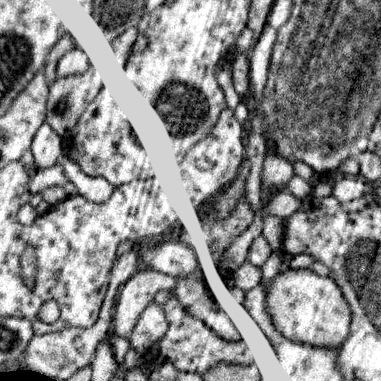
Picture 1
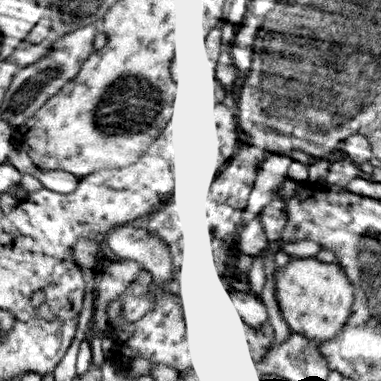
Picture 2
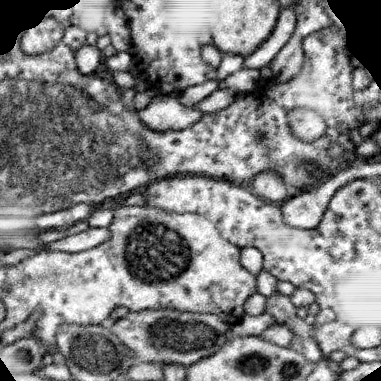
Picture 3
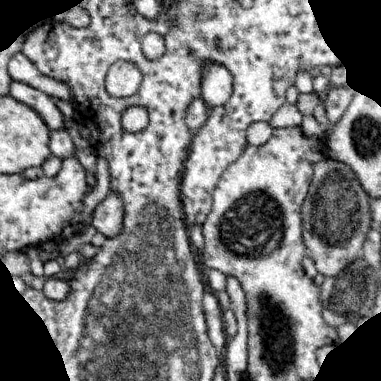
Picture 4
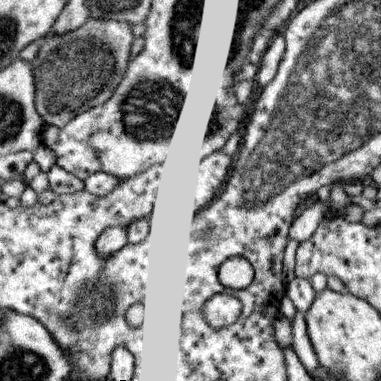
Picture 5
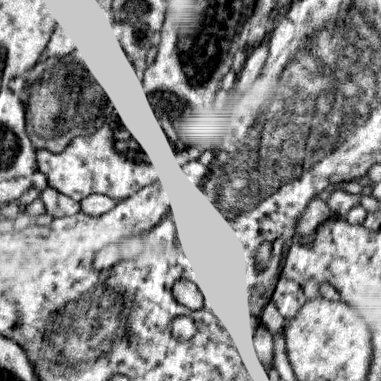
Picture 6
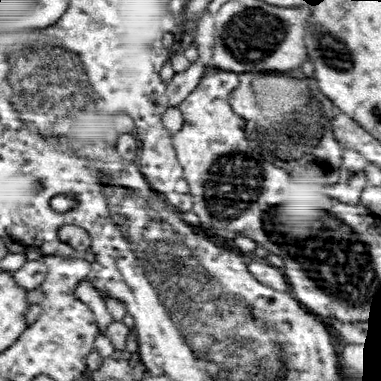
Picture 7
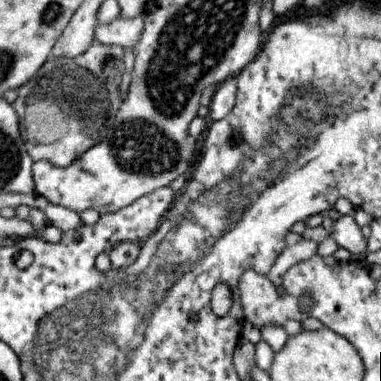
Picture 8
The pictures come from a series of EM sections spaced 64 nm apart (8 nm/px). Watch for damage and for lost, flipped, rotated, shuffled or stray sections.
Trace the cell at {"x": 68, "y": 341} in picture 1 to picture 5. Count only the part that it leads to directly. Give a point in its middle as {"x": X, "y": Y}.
{"x": 21, "y": 361}

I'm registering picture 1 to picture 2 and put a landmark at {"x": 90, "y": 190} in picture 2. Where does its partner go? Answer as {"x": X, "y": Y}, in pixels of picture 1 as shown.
{"x": 121, "y": 200}

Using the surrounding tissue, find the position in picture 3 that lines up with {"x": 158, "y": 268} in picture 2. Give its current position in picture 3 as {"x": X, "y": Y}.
{"x": 276, "y": 138}

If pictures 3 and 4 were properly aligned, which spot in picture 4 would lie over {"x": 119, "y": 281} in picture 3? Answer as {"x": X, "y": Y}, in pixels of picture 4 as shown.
{"x": 279, "y": 263}

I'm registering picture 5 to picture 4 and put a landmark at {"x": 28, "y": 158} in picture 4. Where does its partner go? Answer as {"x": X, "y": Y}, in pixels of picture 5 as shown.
{"x": 332, "y": 297}

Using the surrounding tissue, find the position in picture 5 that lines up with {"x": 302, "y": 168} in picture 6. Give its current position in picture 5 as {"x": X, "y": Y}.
{"x": 314, "y": 167}

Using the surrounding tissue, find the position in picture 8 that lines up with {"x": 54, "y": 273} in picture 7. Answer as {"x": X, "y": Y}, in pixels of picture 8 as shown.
{"x": 263, "y": 306}

